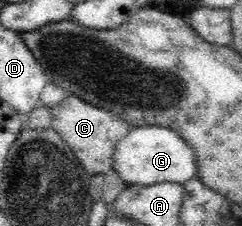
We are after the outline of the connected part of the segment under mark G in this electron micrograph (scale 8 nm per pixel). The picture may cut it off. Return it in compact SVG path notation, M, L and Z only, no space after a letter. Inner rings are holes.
M143 125L133 128L116 143L113 155L113 168L121 174L127 185L139 183L177 182L185 183L197 173L193 159L193 149L171 129L159 125Z

